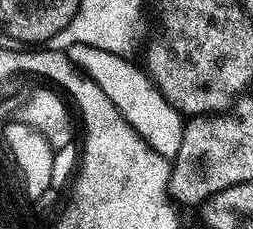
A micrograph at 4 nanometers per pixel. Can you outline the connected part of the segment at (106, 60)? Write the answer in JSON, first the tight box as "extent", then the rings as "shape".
{"extent":[67,44,183,160],"shape":[[[71,44],[67,55],[84,77],[90,78],[103,90],[111,104],[115,104],[117,111],[125,117],[127,124],[131,124],[133,131],[152,150],[170,160],[177,157],[179,144],[183,144],[183,115],[174,106],[167,104],[167,100],[138,63],[136,66],[135,63],[128,62],[124,53],[95,48],[91,44]]]}

